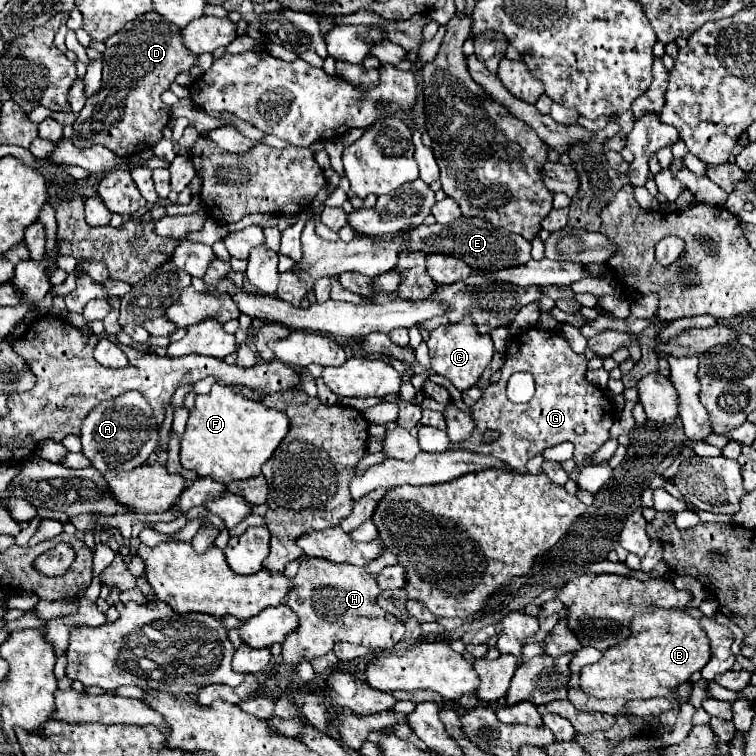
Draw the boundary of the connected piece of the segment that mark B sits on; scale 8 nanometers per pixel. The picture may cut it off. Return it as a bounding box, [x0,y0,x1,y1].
[579,609,711,699]

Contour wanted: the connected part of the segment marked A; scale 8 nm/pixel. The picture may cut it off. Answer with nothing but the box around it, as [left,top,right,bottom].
[81,391,157,471]

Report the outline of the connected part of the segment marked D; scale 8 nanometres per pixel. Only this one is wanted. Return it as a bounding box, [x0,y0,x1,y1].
[71,11,197,157]

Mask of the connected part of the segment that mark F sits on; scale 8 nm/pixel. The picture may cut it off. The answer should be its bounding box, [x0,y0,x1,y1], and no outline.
[181,383,289,485]

